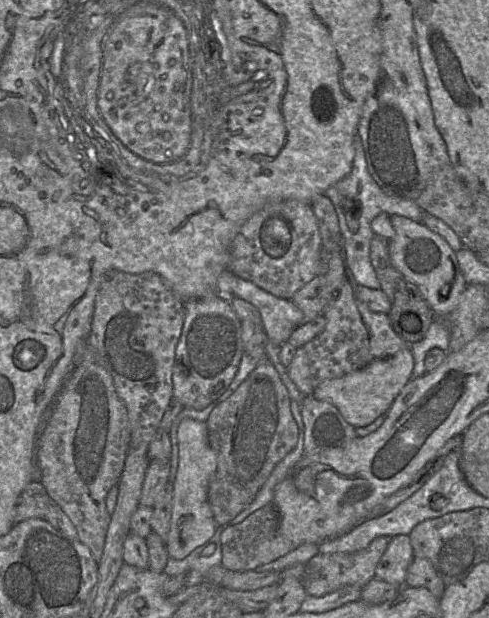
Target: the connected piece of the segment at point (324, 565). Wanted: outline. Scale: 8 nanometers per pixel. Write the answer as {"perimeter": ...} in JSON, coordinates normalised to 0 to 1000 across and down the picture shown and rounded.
{"perimeter":[[[771,869],[744,890],[724,895],[648,896],[620,917],[620,948],[630,964],[658,966],[703,948],[742,951],[767,935],[767,921],[800,869]]]}

